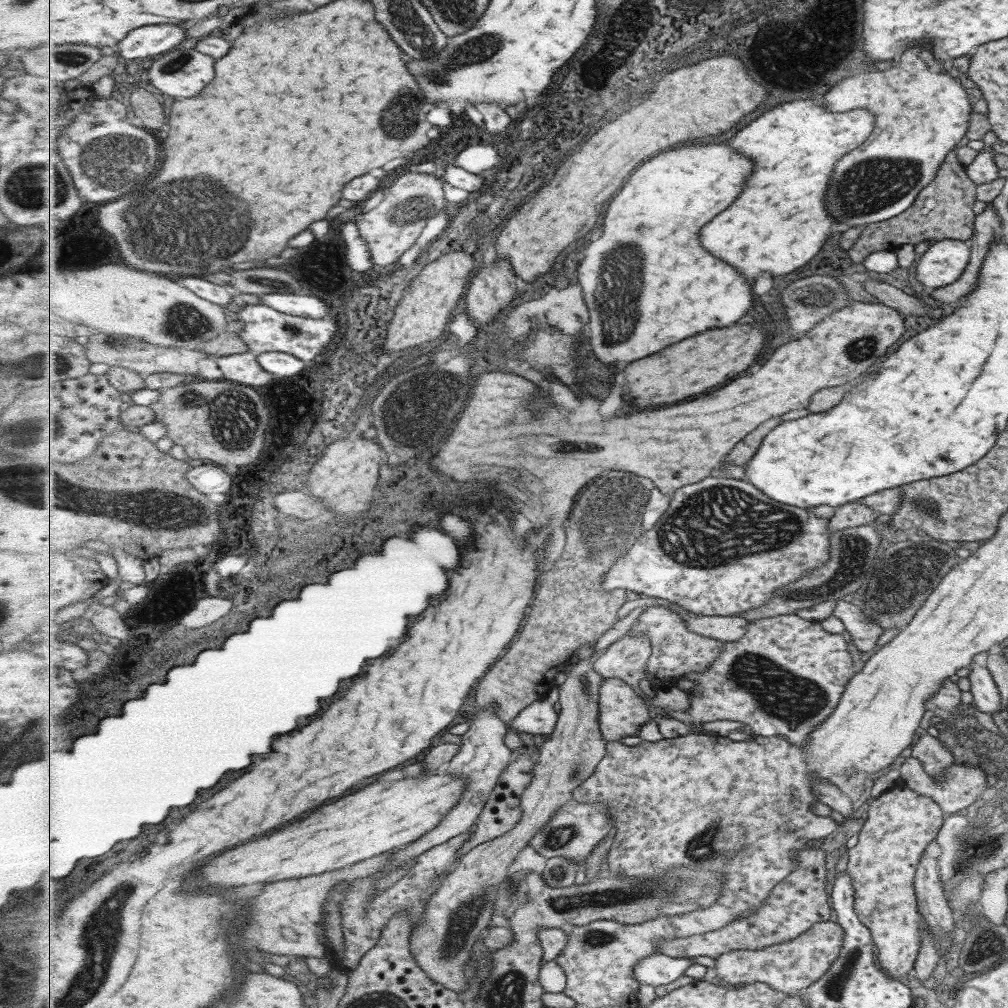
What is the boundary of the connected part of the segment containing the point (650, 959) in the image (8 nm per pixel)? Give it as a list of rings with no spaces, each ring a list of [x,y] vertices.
[[[653,953],[642,958],[633,969],[634,977],[640,984],[665,986],[675,982],[693,964],[692,958],[677,958],[663,953]]]

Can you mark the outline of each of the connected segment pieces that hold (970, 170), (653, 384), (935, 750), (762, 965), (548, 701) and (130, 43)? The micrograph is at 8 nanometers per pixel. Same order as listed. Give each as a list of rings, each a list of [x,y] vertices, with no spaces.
[[[987,133],[982,140],[983,148],[977,152],[977,157],[974,158],[971,164],[965,166],[966,176],[976,185],[1001,179],[998,175],[999,169],[996,168],[993,162],[995,151],[991,149],[991,146],[997,142],[997,138],[993,134]]]
[[[757,324],[743,326],[743,338],[741,326],[703,332],[699,334],[699,338],[687,338],[677,346],[669,346],[659,354],[629,364],[625,370],[625,390],[629,392],[631,404],[635,404],[637,408],[657,408],[681,402],[691,396],[699,396],[701,392],[705,394],[711,388],[727,384],[729,380],[745,372],[757,360],[759,352],[765,346],[765,340],[767,336],[763,330],[757,330]]]
[[[933,731],[921,734],[911,748],[911,757],[916,758],[923,770],[932,778],[942,778],[944,770],[954,764],[951,752],[938,742]]]
[[[825,921],[810,926],[806,933],[789,942],[763,950],[733,950],[715,959],[716,975],[731,985],[767,983],[779,992],[797,995],[826,973],[842,948],[844,932],[838,923]]]
[[[547,695],[539,702],[530,704],[511,722],[511,727],[531,735],[548,737],[555,732],[560,713],[555,712],[552,703],[554,695]]]
[[[173,23],[142,26],[132,30],[115,49],[119,59],[136,62],[142,58],[164,55],[175,48],[187,46],[188,44],[183,41],[185,36],[187,26]]]

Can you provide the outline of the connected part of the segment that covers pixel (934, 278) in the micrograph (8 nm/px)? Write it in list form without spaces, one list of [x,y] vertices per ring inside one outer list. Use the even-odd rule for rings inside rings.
[[[935,241],[915,262],[915,280],[925,288],[939,288],[951,284],[963,272],[969,253],[966,241]]]

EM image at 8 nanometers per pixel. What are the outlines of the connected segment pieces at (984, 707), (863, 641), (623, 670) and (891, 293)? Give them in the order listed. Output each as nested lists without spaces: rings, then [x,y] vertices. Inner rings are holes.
[[[973,661],[968,664],[967,669],[969,670],[969,674],[966,677],[967,681],[969,681],[968,691],[971,693],[972,702],[976,706],[975,709],[987,714],[997,710],[1004,715],[1000,710],[997,687],[995,687],[989,672],[973,663]]]
[[[839,599],[835,601],[832,616],[843,624],[857,651],[866,656],[877,650],[876,641],[884,630],[868,618],[863,608]]]
[[[622,636],[613,643],[594,665],[603,679],[622,679],[636,688],[645,679],[650,656],[649,636]]]
[[[877,279],[865,280],[861,283],[862,288],[871,296],[875,297],[879,303],[893,310],[899,311],[902,315],[914,314],[923,315],[929,309],[917,298],[908,296],[900,289]]]

